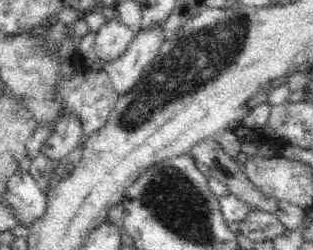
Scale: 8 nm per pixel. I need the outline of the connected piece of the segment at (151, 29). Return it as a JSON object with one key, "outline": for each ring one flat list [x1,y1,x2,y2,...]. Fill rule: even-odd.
{"outline":[[163,23,141,28,135,31,133,40,117,58,102,61,102,70,109,75,117,93,127,92,139,80,145,67,157,58,161,44,166,39,164,30]]}

